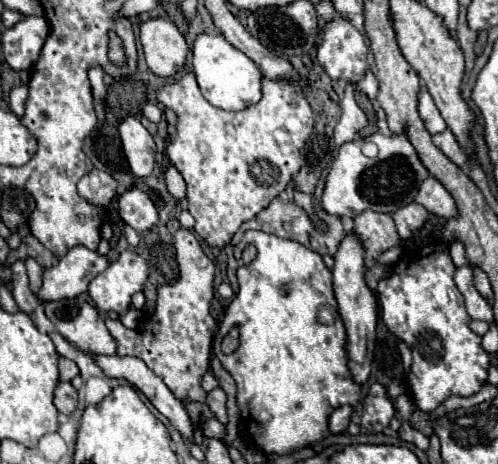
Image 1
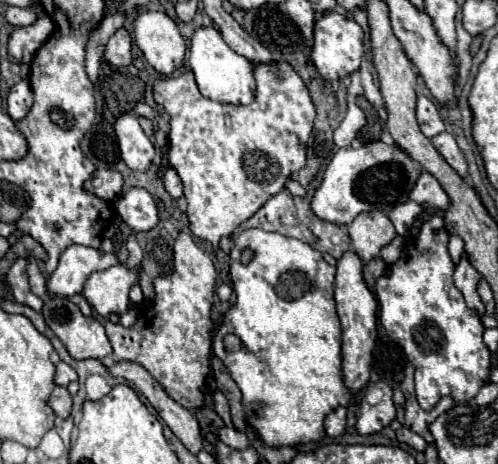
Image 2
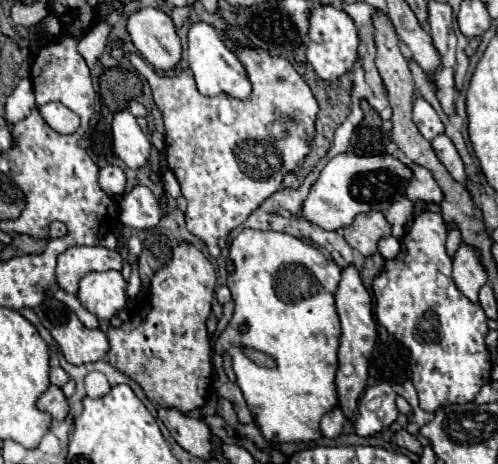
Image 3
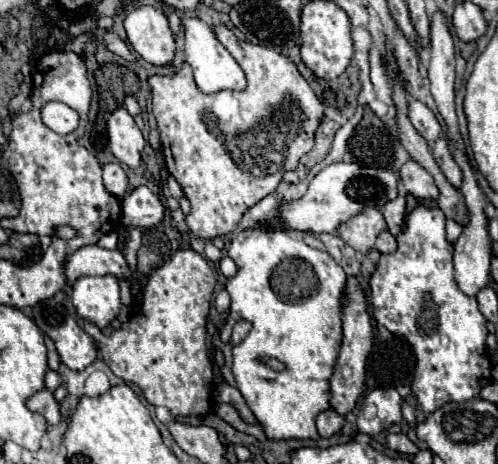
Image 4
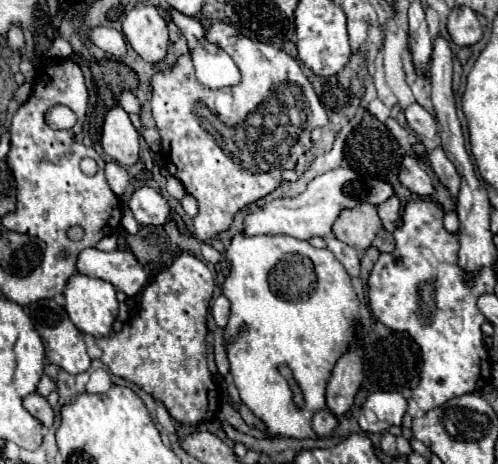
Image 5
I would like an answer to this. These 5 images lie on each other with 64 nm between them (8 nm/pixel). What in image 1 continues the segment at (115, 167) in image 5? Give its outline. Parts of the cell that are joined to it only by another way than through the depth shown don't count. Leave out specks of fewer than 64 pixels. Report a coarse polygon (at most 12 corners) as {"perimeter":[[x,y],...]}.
{"perimeter":[[94,168],[78,182],[78,194],[104,208],[116,194],[116,180]]}

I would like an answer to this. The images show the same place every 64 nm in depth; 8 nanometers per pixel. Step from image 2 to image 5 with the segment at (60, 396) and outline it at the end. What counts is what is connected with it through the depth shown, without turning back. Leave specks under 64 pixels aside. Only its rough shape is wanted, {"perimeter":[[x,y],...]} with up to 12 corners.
{"perimeter":[[38,392],[24,398],[24,408],[46,428],[54,424],[54,410]]}

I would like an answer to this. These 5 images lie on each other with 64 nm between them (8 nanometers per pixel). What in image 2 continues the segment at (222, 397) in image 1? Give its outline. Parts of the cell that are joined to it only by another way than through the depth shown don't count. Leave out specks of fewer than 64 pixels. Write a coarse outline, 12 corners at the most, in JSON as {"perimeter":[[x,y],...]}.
{"perimeter":[[220,390],[212,394],[214,410],[232,428],[228,400]]}

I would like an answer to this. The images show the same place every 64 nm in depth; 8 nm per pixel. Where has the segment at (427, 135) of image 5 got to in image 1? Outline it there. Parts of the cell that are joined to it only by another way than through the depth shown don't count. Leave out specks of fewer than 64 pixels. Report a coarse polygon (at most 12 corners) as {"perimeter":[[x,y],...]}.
{"perimeter":[[428,90],[420,92],[418,112],[430,134],[446,130]]}

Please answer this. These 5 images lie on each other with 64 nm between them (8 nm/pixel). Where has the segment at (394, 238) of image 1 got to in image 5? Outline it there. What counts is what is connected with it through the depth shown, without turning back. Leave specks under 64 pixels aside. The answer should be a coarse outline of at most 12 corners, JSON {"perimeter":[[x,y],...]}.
{"perimeter":[[376,206],[344,210],[334,236],[356,250],[368,250],[382,228]]}

